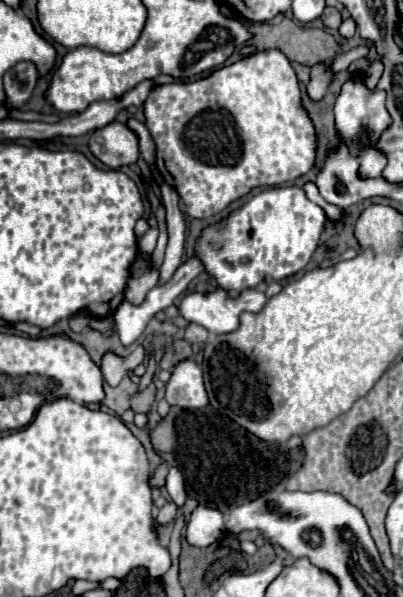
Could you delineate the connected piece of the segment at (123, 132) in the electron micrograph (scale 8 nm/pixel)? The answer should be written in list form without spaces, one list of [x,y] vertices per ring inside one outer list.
[[[111,122],[105,128],[95,130],[89,138],[89,150],[99,162],[113,170],[131,166],[139,158],[137,136],[121,122]]]

